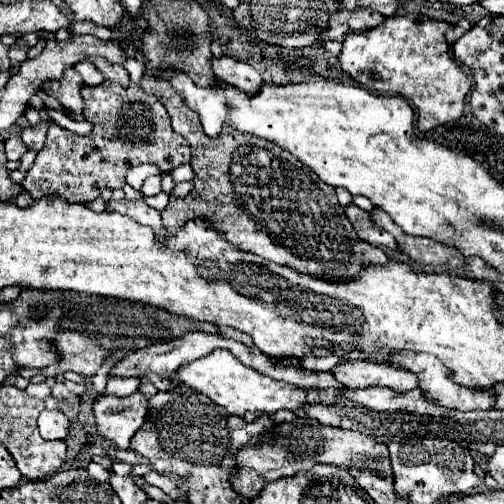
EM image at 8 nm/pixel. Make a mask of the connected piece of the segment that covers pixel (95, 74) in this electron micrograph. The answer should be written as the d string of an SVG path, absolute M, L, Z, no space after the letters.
M79 61L77 65L75 65L75 69L81 73L81 77L83 77L83 81L85 81L85 85L97 85L97 83L103 83L103 75L97 71L97 67L93 65L93 63L89 63L89 61Z

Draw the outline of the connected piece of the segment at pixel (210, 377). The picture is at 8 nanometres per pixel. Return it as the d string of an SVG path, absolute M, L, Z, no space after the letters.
M215 349L209 355L183 365L179 371L175 371L171 375L171 383L173 385L185 383L185 385L209 395L217 405L225 407L229 411L229 415L239 415L239 417L243 417L247 411L259 411L259 413L275 413L281 409L297 411L299 407L303 407L307 403L305 389L301 389L297 385L289 385L285 381L271 379L267 375L261 375L261 373L253 371L251 367L245 367L237 357L233 357L225 349Z

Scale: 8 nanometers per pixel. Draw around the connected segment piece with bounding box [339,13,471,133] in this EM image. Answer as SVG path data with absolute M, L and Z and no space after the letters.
M393 15L371 31L349 33L343 41L339 61L343 71L357 83L365 83L367 89L407 99L417 109L419 131L425 133L437 125L459 119L471 89L469 77L449 53L449 43L445 41L449 29L453 29L451 23L425 15Z

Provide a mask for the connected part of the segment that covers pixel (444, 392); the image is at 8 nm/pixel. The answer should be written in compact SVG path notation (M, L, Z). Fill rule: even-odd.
M417 353L393 355L389 365L397 365L397 367L405 367L407 371L413 371L421 379L419 389L423 391L423 395L429 395L429 399L433 399L433 403L441 403L443 407L457 409L457 411L473 411L473 409L493 409L493 405L495 405L495 395L493 393L453 383L453 379L449 375L449 369L443 367L443 363L439 363L439 359L433 357L433 355L417 355Z

